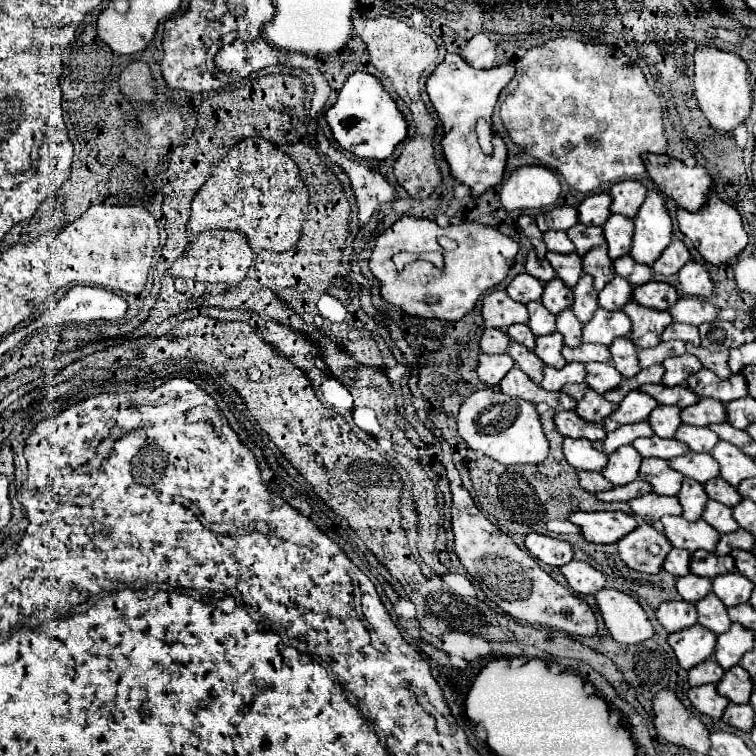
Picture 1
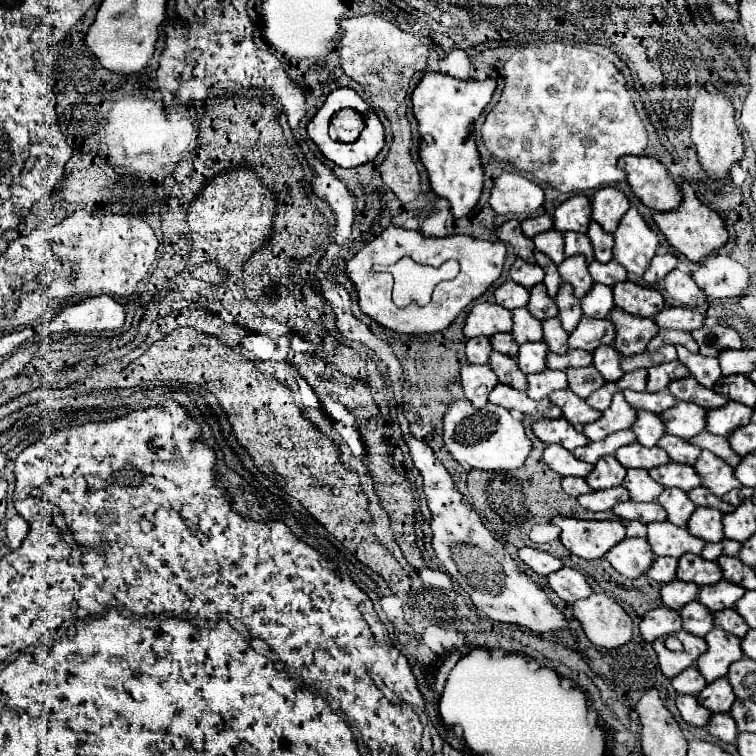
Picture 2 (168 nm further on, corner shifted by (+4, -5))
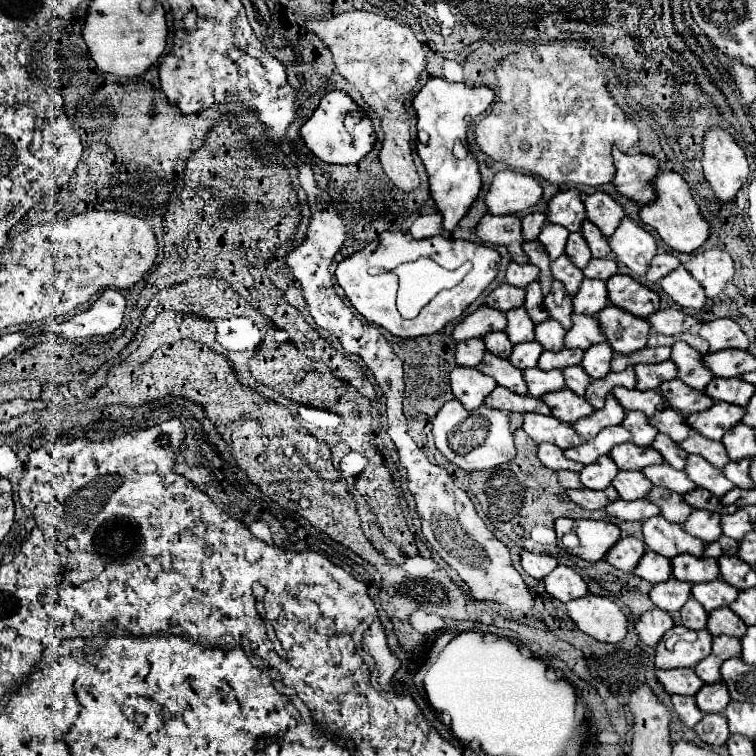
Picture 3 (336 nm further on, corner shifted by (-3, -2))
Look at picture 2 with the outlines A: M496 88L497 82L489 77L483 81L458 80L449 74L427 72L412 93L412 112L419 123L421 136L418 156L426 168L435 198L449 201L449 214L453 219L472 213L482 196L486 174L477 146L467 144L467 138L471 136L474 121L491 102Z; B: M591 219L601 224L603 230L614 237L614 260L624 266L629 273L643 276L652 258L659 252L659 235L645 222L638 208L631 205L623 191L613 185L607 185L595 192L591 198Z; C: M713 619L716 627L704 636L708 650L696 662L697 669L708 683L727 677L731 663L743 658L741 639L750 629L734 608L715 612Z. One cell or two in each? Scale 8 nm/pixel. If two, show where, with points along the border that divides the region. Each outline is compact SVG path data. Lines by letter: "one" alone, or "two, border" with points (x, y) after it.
A: one
B: two, border (632, 205), (620, 218), (620, 222), (613, 233)
C: two, border (716, 627), (729, 632), (741, 638)

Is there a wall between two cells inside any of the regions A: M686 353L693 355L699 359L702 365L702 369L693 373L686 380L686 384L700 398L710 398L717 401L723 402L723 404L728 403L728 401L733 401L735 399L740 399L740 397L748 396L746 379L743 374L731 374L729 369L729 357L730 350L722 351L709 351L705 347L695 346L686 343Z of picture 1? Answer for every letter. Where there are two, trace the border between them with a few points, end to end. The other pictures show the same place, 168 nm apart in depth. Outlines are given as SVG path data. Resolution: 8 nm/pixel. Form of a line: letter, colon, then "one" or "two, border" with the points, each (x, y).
A: two, border (702, 368), (712, 370), (721, 378), (726, 378), (731, 374)

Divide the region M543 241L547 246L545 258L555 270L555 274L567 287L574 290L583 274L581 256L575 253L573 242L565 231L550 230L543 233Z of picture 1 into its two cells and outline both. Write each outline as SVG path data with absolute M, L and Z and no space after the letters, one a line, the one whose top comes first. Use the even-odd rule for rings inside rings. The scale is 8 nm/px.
M550 230L543 233L543 241L548 251L562 254L574 253L575 247L565 231Z
M548 251L545 258L555 270L555 274L567 287L574 290L575 285L583 274L581 265L581 256L577 253L562 254L553 251Z

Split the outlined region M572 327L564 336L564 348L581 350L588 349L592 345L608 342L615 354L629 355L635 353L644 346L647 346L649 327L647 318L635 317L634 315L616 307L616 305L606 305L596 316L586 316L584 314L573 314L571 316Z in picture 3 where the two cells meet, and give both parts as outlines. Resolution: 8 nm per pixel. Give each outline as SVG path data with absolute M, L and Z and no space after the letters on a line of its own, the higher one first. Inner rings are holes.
M609 304L597 313L595 319L613 353L629 355L647 346L651 331L647 318L635 317L628 311Z
M573 314L571 321L572 327L564 336L564 348L585 350L605 342L605 336L601 334L600 324L595 316Z

